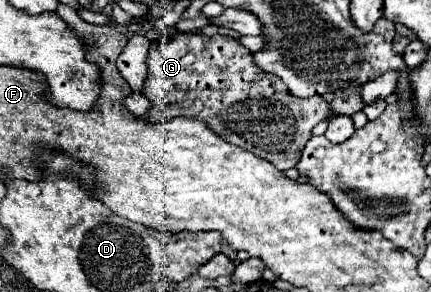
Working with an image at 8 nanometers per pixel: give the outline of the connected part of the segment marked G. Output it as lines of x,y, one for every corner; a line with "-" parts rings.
177,33
161,37
159,41
151,43
147,67
149,75
143,85
143,95
151,101
151,109
147,111
149,121
165,123
173,117
203,121
225,141
271,161
279,171
287,171
297,165
301,151
311,137
311,129
319,121
327,121
333,115
329,103
319,95
307,99
291,95
279,77
265,73
255,65
253,55
247,47
243,47
237,39
225,35
207,37
201,33

